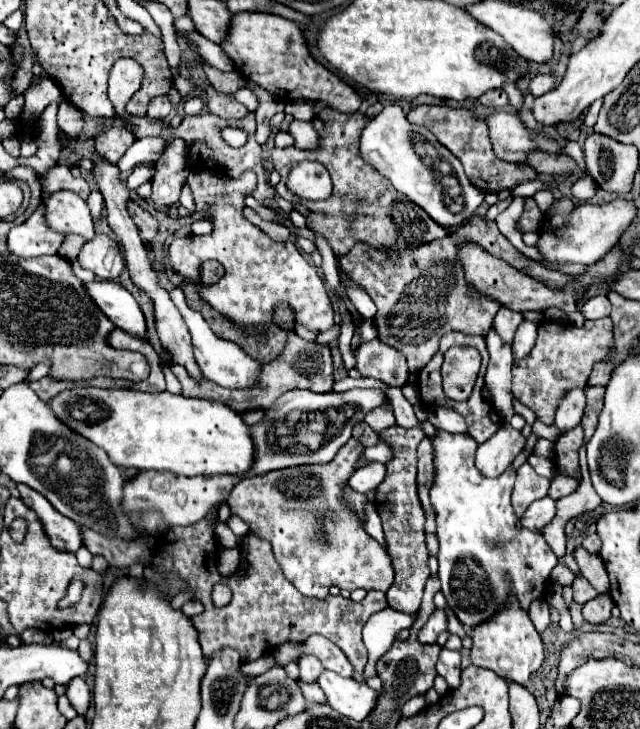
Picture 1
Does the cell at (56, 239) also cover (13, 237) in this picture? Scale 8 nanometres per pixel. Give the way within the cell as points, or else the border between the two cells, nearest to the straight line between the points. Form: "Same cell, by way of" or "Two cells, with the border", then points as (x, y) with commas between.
Same cell, by way of (35, 237)

